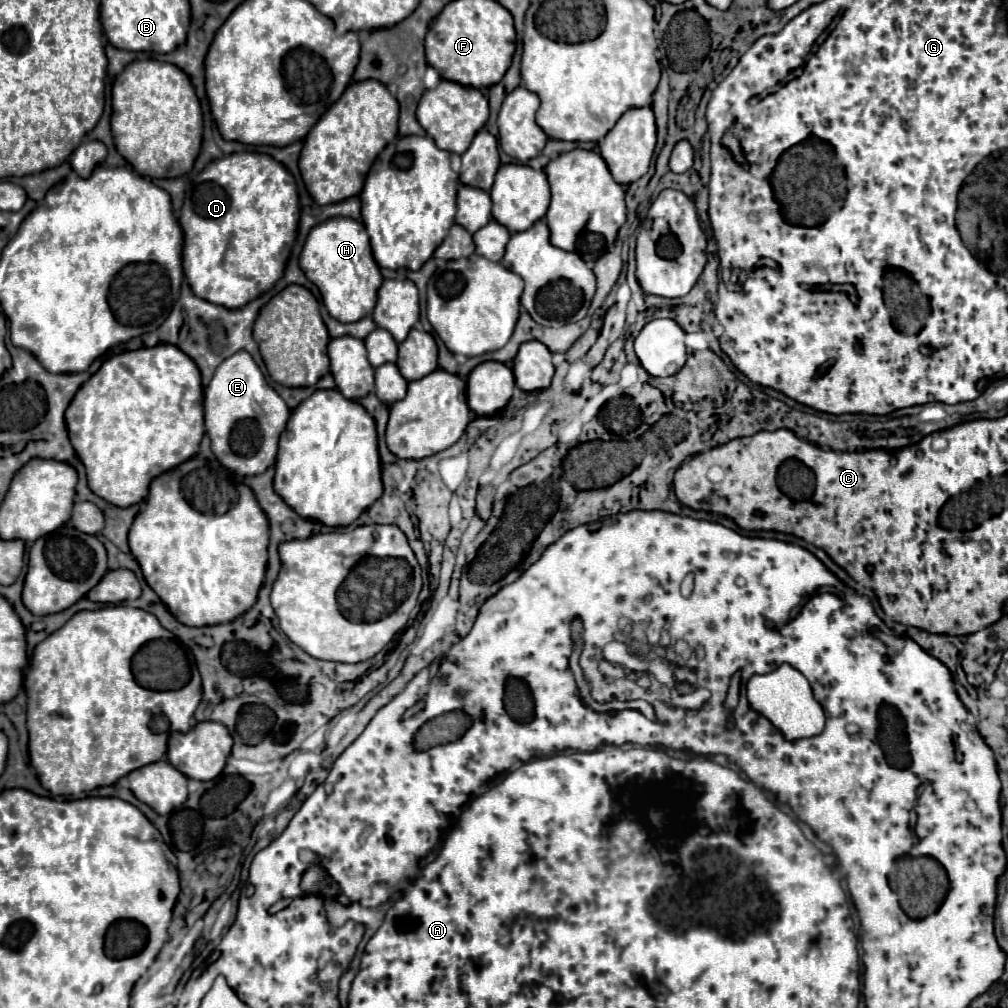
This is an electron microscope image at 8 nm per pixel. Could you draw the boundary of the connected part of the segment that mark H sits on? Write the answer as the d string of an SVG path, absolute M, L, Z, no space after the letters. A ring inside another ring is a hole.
M331 218L315 226L301 252L301 270L319 288L327 312L339 322L357 322L371 314L377 302L377 290L383 282L373 258L367 230L353 218Z

